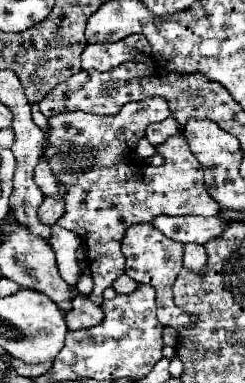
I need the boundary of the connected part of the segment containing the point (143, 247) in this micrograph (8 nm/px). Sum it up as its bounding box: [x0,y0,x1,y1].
[121,224,192,328]

